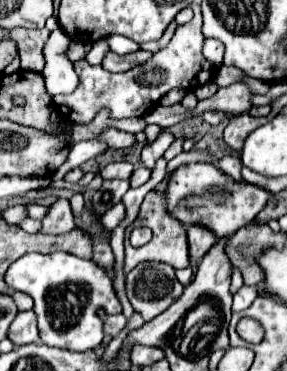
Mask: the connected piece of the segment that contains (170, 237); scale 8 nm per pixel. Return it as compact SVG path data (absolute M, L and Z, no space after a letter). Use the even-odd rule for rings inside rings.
M148 192L144 202L142 202L142 210L136 218L136 222L126 230L126 258L124 258L124 274L128 274L136 264L140 262L164 262L170 264L172 268L186 268L188 266L188 240L186 240L186 226L180 224L178 220L174 220L168 212L166 212L166 200L164 200L164 192ZM136 226L148 226L152 228L154 236L152 240L142 246L142 248L132 248L128 242L128 236L132 232L132 228Z

